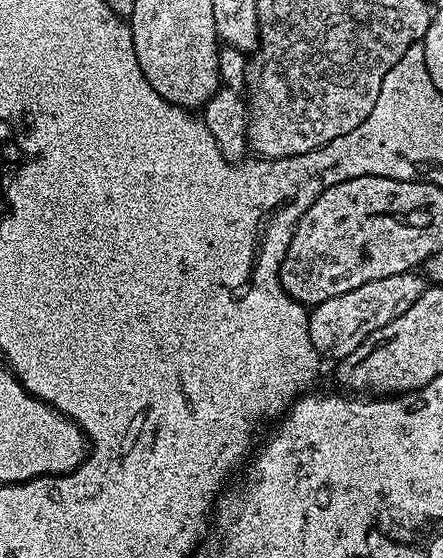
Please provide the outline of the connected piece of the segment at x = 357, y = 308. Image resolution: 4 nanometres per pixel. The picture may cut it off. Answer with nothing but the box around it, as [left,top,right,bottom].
[308,271,425,353]

